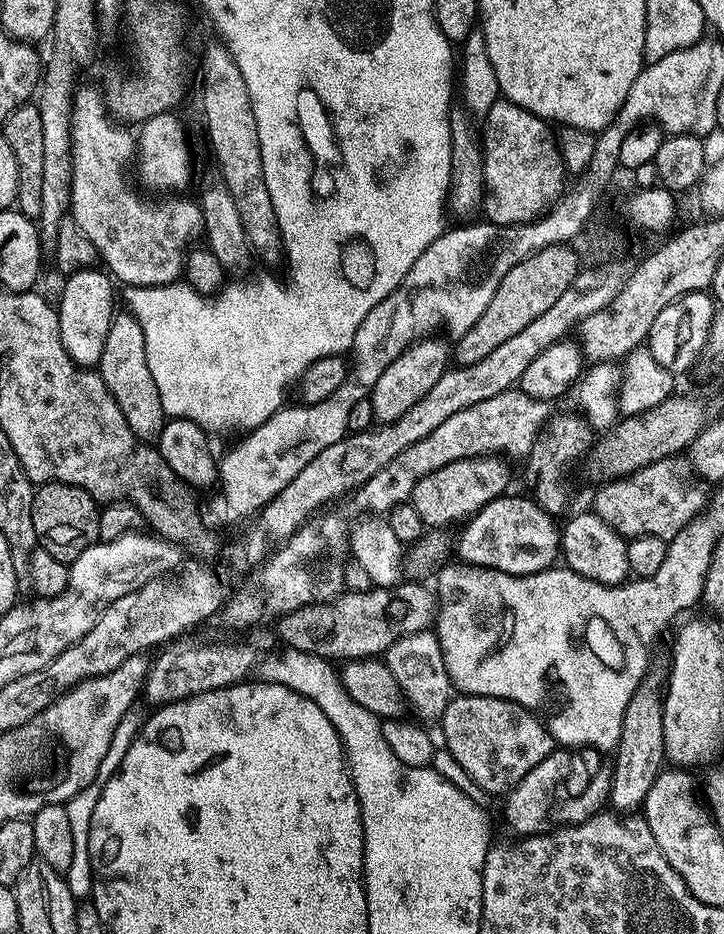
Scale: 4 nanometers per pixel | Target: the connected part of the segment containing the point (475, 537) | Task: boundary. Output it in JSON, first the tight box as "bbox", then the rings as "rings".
{"bbox":[458,494,561,576],"rings":[[[505,494],[491,500],[463,525],[464,533],[458,540],[459,559],[480,568],[502,570],[515,576],[542,572],[557,563],[561,555],[559,523],[555,524],[553,513],[548,512],[535,500],[524,496]]]}

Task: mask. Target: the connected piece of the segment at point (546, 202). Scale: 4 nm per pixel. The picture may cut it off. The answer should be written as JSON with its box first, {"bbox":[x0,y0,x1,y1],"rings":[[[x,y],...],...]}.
{"bbox":[482,98,566,225],"rings":[[[503,98],[490,106],[486,120],[488,125],[484,128],[484,134],[482,130],[485,166],[483,215],[493,224],[517,225],[539,220],[566,191],[564,156],[560,153],[557,133],[548,129],[551,128],[549,121]]]}

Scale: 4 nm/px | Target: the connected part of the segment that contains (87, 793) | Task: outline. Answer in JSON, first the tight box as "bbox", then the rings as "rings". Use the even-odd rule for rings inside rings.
{"bbox":[66,706,145,898],"rings":[[[136,706],[126,714],[122,714],[122,722],[118,722],[118,726],[114,730],[114,738],[110,738],[110,750],[106,750],[106,758],[102,758],[102,766],[98,766],[98,774],[81,792],[75,792],[66,801],[66,815],[70,817],[70,831],[74,837],[74,858],[70,861],[70,870],[66,873],[66,879],[70,894],[74,897],[88,898],[92,895],[92,859],[88,853],[90,818],[94,818],[94,806],[98,806],[98,798],[102,794],[105,782],[119,772],[122,758],[126,758],[126,750],[130,750],[130,746],[136,735],[140,733],[145,719],[145,713],[140,713],[139,707]]]}

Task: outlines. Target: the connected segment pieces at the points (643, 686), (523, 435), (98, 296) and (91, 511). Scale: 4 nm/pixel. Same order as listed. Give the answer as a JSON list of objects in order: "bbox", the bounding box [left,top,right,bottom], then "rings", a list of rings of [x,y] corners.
[{"bbox":[610,670,665,812],"rings":[[[650,670],[644,675],[644,681],[638,686],[638,690],[634,690],[630,706],[626,706],[626,714],[622,718],[622,734],[614,749],[616,764],[611,765],[613,784],[610,804],[613,809],[624,812],[639,809],[646,794],[650,794],[650,786],[654,786],[654,778],[658,778],[661,772],[665,771],[665,688],[665,673]]]},{"bbox":[367,390,549,510],"rings":[[[519,390],[494,394],[494,398],[486,398],[486,402],[478,402],[469,408],[456,408],[437,428],[425,431],[418,442],[406,446],[402,454],[398,454],[389,464],[382,466],[378,474],[370,477],[367,491],[372,491],[374,503],[381,504],[381,509],[387,510],[395,504],[405,503],[411,497],[414,486],[418,486],[426,474],[450,462],[458,462],[468,456],[504,454],[504,451],[509,452],[506,453],[509,457],[527,457],[536,435],[549,419],[548,410],[547,403],[536,401]]]},{"bbox":[58,270,114,370],"rings":[[[104,270],[74,272],[65,280],[68,281],[64,284],[64,293],[60,296],[60,304],[58,303],[62,346],[66,346],[66,354],[70,354],[70,358],[77,366],[88,370],[99,365],[102,358],[102,346],[106,342],[106,334],[112,325],[114,280]]]},{"bbox":[32,484,100,562],"rings":[[[41,484],[32,494],[32,521],[39,547],[50,550],[50,554],[65,562],[100,540],[100,514],[97,500],[73,484]]]}]

